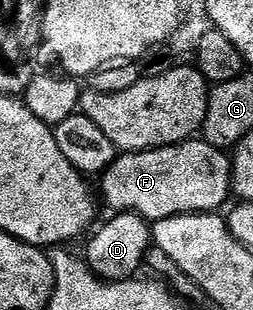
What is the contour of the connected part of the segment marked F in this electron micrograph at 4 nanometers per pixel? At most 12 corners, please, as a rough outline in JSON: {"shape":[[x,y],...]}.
{"shape":[[202,139],[123,153],[101,201],[152,223],[222,210],[232,158]]}

